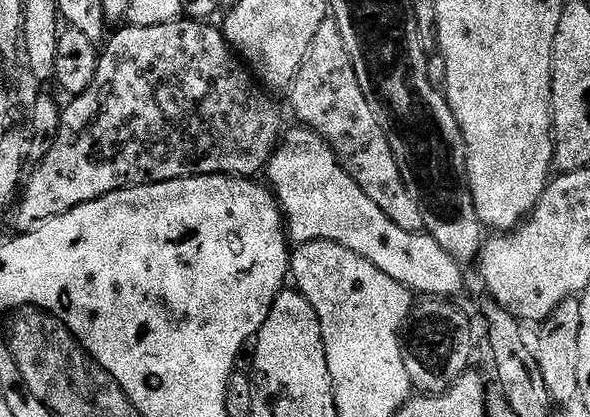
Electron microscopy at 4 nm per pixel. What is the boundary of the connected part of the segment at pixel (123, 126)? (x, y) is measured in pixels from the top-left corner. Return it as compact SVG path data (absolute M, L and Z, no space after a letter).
M176 20L156 26L127 24L106 39L93 84L62 107L59 130L47 146L47 154L22 187L16 231L37 230L50 218L118 190L206 174L251 178L266 167L284 129L279 110L271 103L272 95L261 88L231 49L222 29L207 25L211 24L203 20Z

